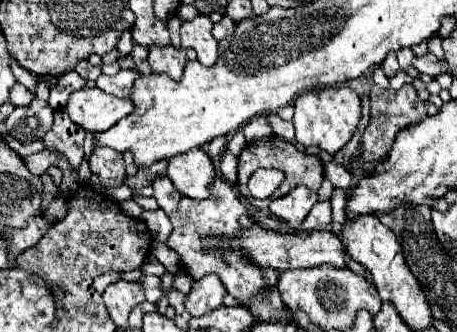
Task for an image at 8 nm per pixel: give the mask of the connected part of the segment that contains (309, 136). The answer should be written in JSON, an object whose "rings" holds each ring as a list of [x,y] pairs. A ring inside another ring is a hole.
{"rings":[[[349,87],[303,93],[301,97],[295,99],[293,107],[295,107],[295,115],[293,115],[295,141],[305,147],[319,147],[329,155],[335,155],[351,139],[361,117],[361,101],[357,93],[351,91]]]}

